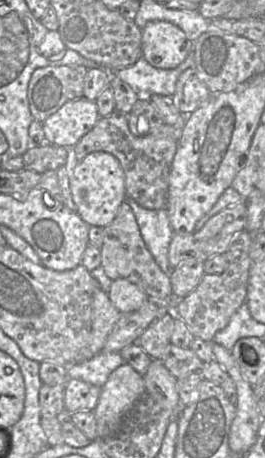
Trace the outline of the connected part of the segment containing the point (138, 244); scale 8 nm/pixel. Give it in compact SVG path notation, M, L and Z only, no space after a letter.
M123 203L115 219L105 227L104 240L100 248L101 268L112 280L122 278L137 285L151 299L170 299L172 294L169 274L162 271L148 250L131 207Z

